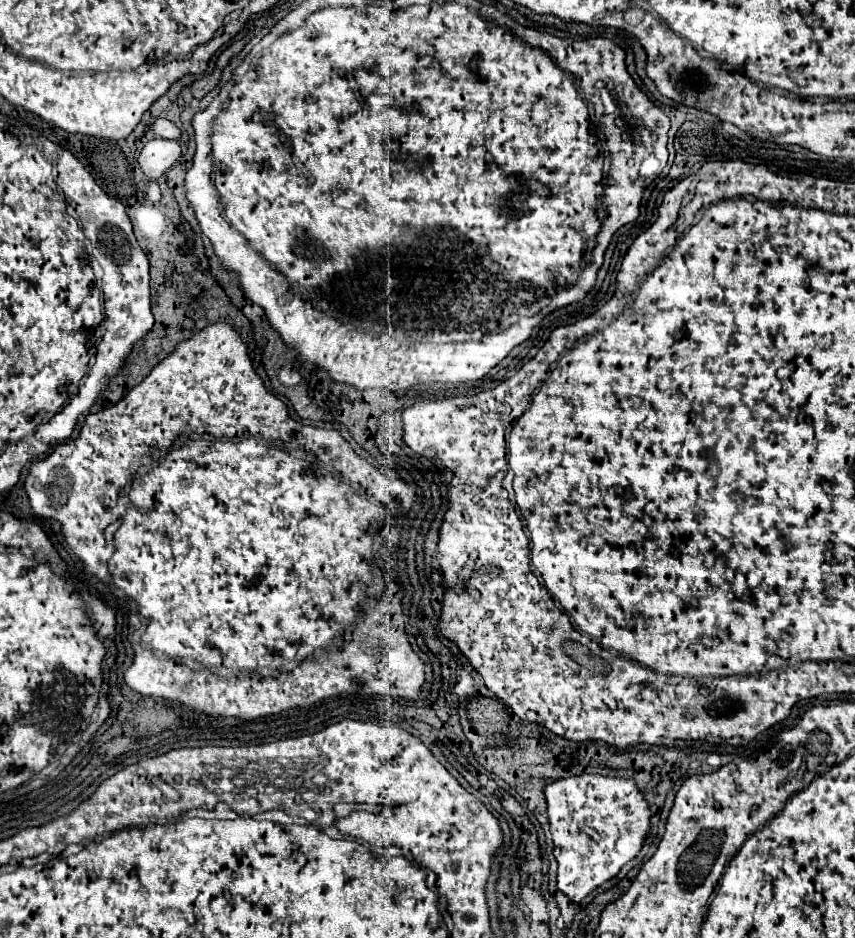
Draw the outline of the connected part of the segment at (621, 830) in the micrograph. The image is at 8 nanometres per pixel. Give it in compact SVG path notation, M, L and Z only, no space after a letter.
M588 773L548 783L544 797L554 857L558 861L556 889L580 903L596 887L616 877L618 871L640 853L650 831L650 805L634 779Z

